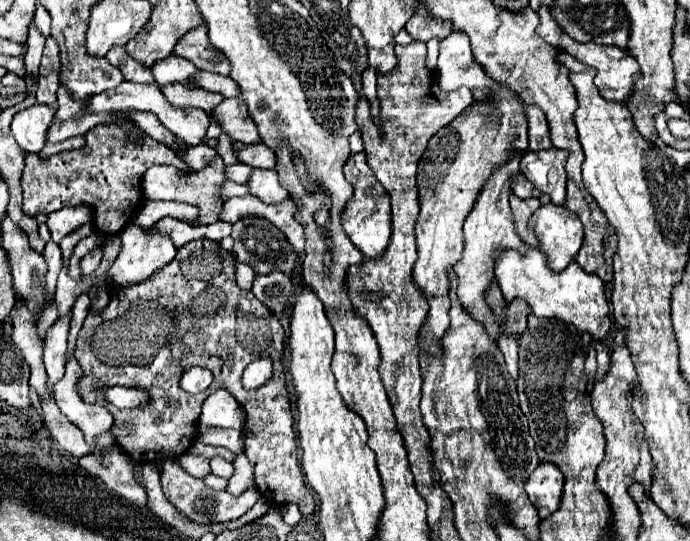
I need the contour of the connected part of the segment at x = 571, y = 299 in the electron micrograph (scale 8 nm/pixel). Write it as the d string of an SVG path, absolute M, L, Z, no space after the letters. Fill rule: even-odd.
M529 248L523 256L517 250L495 250L493 272L507 302L523 300L535 316L571 322L577 332L589 332L595 340L609 332L611 320L603 280L597 274L585 272L577 262L571 262L565 270L555 272L549 266L549 258L539 248Z

